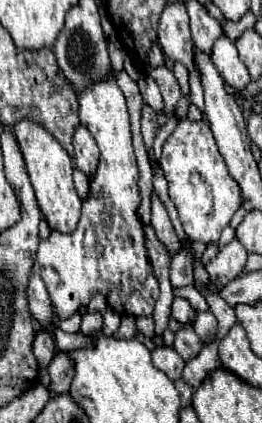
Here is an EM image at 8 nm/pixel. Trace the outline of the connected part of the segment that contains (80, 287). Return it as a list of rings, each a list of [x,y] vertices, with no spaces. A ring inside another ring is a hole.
[[[110,76],[90,86],[88,90],[80,92],[78,104],[80,104],[80,112],[78,112],[80,122],[90,130],[90,134],[94,136],[100,148],[98,170],[94,172],[94,178],[90,180],[90,192],[84,198],[78,228],[70,234],[52,232],[46,240],[42,240],[38,246],[34,270],[42,276],[60,320],[82,312],[80,308],[86,308],[94,294],[102,294],[108,300],[108,306],[120,316],[134,316],[134,318],[152,316],[154,302],[158,300],[160,288],[158,288],[154,270],[150,266],[150,260],[146,258],[144,226],[138,218],[138,206],[142,198],[140,198],[140,188],[138,188],[138,166],[136,166],[136,158],[132,150],[132,134],[130,134],[130,120],[128,120],[124,94],[118,88],[114,76]]]

